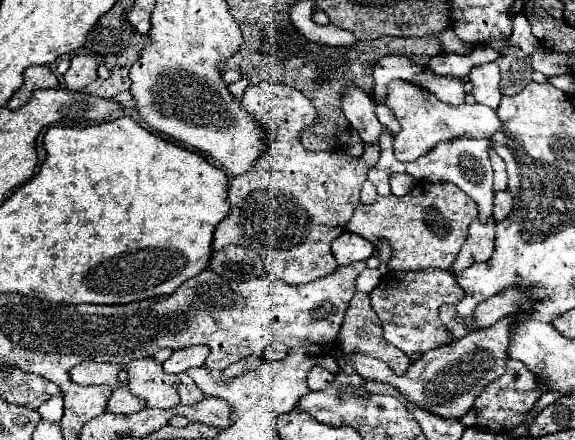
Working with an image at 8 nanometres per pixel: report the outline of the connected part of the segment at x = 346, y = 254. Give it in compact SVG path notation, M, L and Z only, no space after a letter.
M343 232L339 238L333 240L331 250L333 250L333 256L337 258L339 266L347 266L347 264L371 258L375 252L375 246L369 240L357 236L353 232Z

